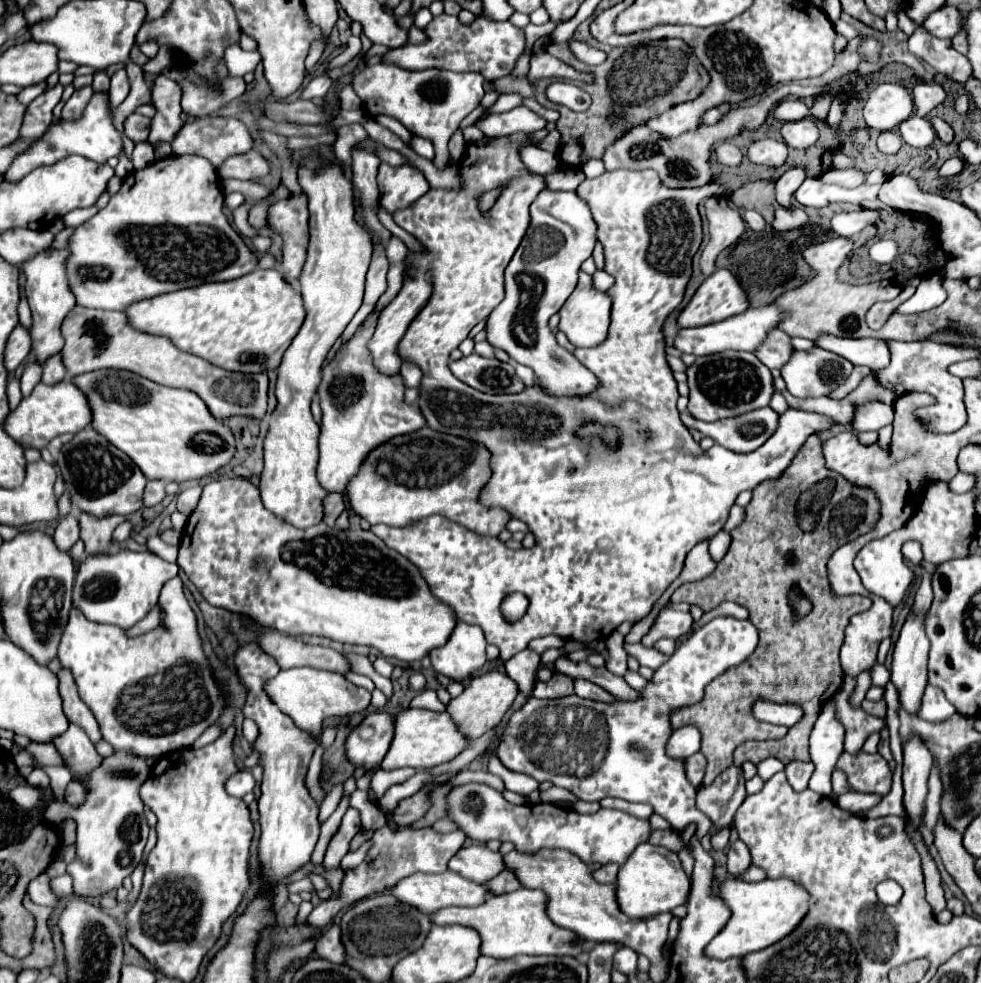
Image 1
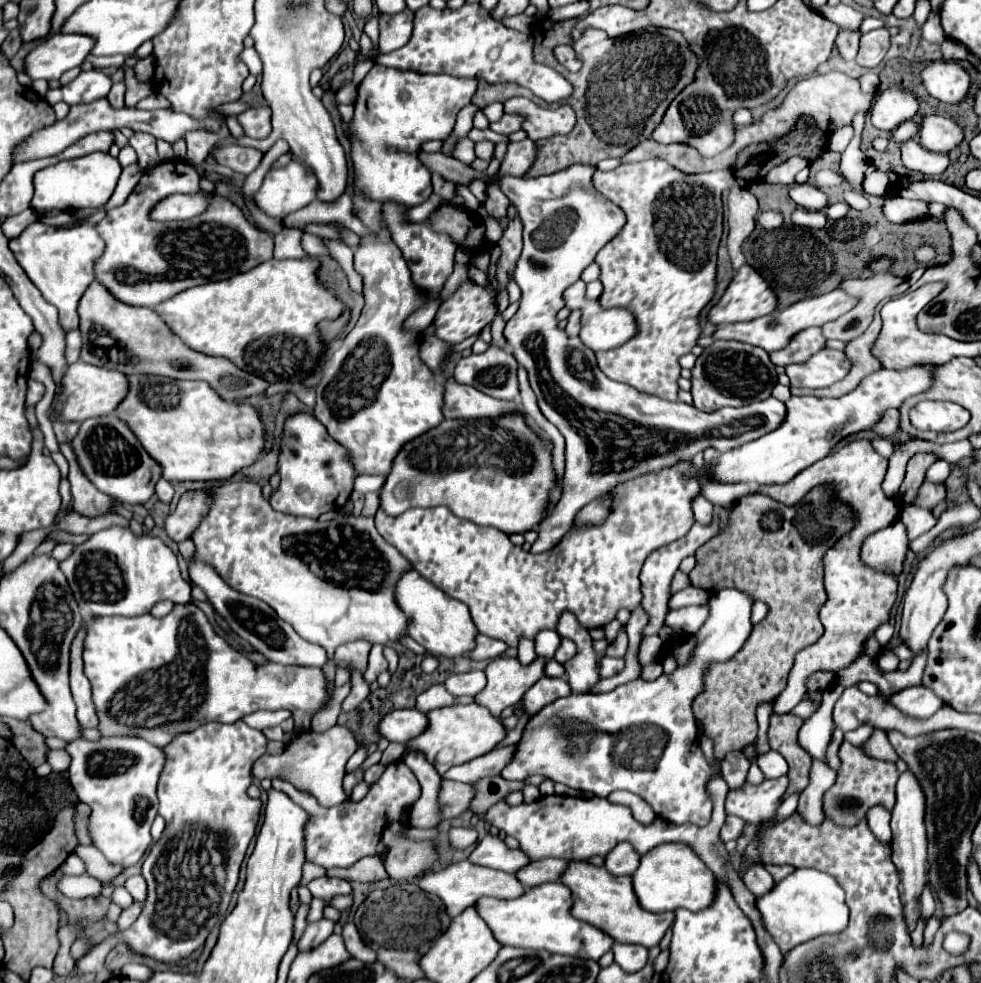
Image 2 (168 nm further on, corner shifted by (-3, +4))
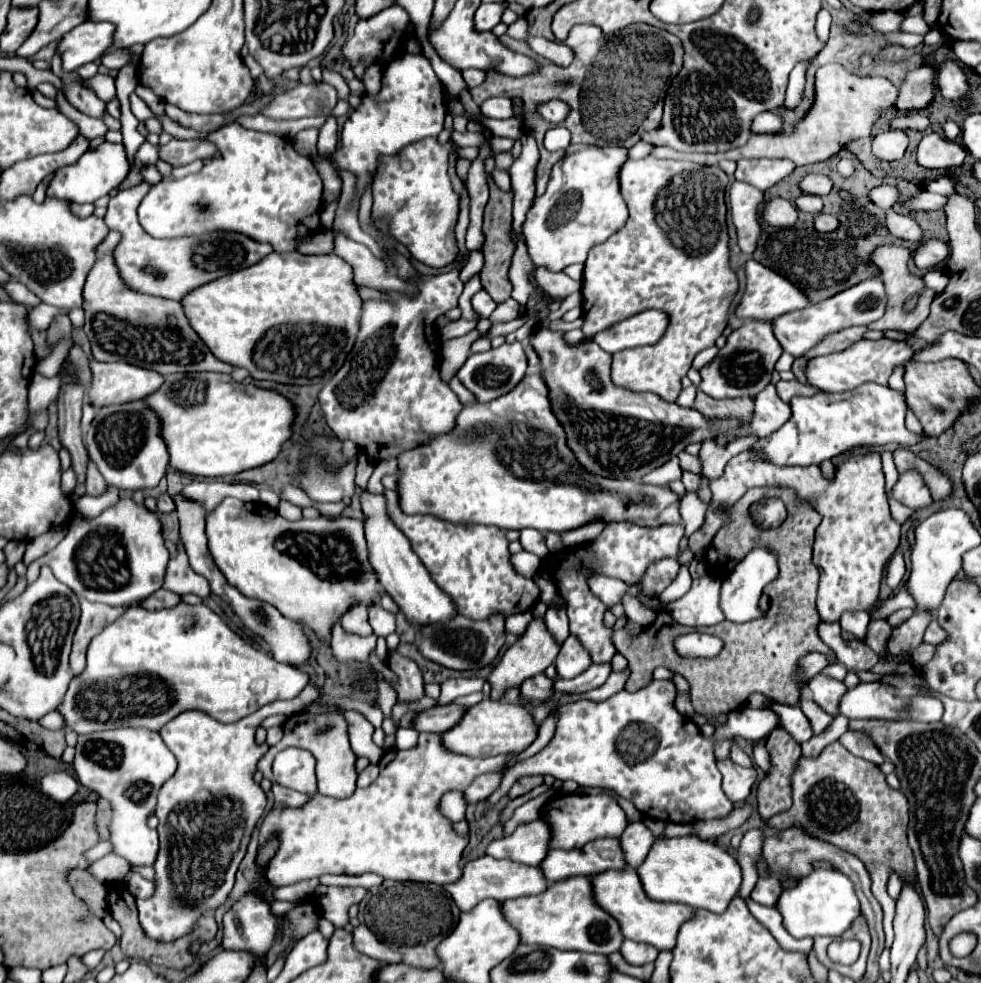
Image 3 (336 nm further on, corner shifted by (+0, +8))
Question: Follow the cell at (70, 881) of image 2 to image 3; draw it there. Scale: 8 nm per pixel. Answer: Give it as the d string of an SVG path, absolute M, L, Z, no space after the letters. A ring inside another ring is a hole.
M109 852L101 860L93 862L91 870L89 870L89 874L97 882L103 882L103 884L113 882L113 880L123 880L129 872L131 872L131 864L127 860L123 860L121 856L117 856L115 852Z

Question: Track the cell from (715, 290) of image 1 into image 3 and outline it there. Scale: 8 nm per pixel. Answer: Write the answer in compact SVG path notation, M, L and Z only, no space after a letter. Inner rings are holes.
M749 260L745 264L745 272L747 272L747 290L745 296L741 300L741 304L737 306L735 314L741 318L753 318L753 320L775 320L781 314L793 312L793 310L801 310L805 306L809 306L809 298L803 294L803 290L795 288L793 282L787 282L787 278L783 278L781 274L777 274L775 270Z

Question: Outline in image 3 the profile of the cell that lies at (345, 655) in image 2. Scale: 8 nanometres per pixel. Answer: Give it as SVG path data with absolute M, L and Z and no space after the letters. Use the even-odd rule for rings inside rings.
M353 606L351 610L347 610L347 614L343 614L341 624L347 632L355 632L361 636L369 636L373 634L369 622L367 622L367 606Z

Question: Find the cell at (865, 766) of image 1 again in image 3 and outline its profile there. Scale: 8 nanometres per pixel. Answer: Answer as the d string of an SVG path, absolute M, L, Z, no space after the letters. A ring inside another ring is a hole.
M839 742L829 744L819 756L801 756L795 774L791 776L793 784L793 804L789 810L771 816L765 824L773 830L787 830L787 826L795 824L807 836L823 838L823 842L831 842L849 854L859 856L865 862L865 868L871 876L871 890L875 898L881 902L885 918L885 944L893 944L893 916L895 902L887 894L887 882L893 872L899 874L901 882L915 882L915 862L911 848L907 844L907 798L887 786L885 774L873 762L863 758L855 758L847 752Z

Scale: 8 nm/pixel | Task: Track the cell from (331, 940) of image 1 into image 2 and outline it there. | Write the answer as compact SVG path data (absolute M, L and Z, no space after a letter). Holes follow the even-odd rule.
M350 920L344 924L342 938L344 938L344 946L346 946L346 950L350 952L352 958L362 960L362 962L376 962L376 960L374 960L374 958L376 958L374 950L370 950L368 946L364 946L364 942L362 942L362 938L360 938L356 926L354 926Z

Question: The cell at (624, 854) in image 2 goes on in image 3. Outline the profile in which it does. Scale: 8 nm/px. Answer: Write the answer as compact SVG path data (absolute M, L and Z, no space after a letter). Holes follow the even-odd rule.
M643 822L629 824L625 828L625 832L621 834L621 848L625 852L627 866L637 868L645 860L653 842L655 842L655 836L651 834L651 830Z

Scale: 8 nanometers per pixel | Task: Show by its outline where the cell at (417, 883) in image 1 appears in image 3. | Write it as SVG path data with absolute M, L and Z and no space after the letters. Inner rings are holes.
M481 856L477 860L471 860L463 868L463 876L457 882L451 882L445 886L445 890L453 896L457 906L467 912L475 908L481 900L485 898L495 898L495 900L511 900L519 896L531 896L531 894L541 894L547 890L547 880L541 872L541 868L533 868L527 864L511 862L511 860L497 860L491 856Z

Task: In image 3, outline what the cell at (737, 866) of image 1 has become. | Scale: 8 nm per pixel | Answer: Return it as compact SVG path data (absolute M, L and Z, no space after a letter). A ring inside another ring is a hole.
M759 878L755 890L751 892L751 898L763 906L775 906L781 894L781 886L775 878Z

